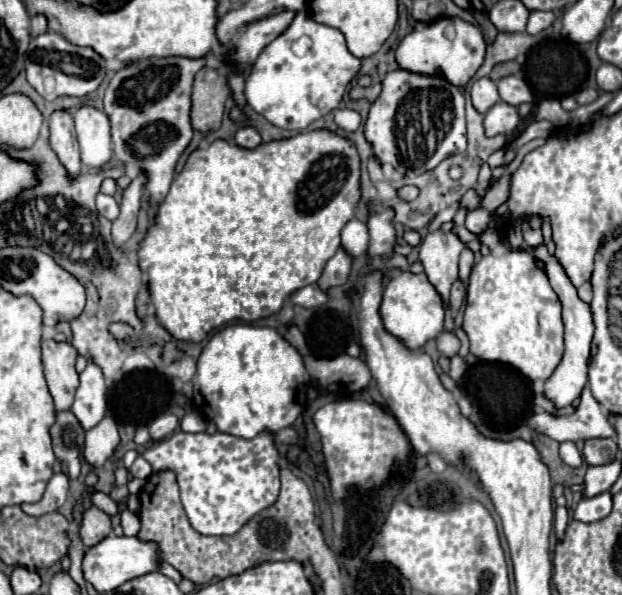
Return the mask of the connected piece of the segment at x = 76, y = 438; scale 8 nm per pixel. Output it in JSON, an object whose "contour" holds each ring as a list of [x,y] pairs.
{"contour":[[[57,411],[55,423],[49,433],[51,433],[55,457],[63,465],[67,465],[67,475],[71,479],[77,479],[79,471],[81,471],[79,455],[81,455],[83,443],[85,443],[85,431],[83,431],[81,423],[75,419],[75,415],[71,411]]]}

